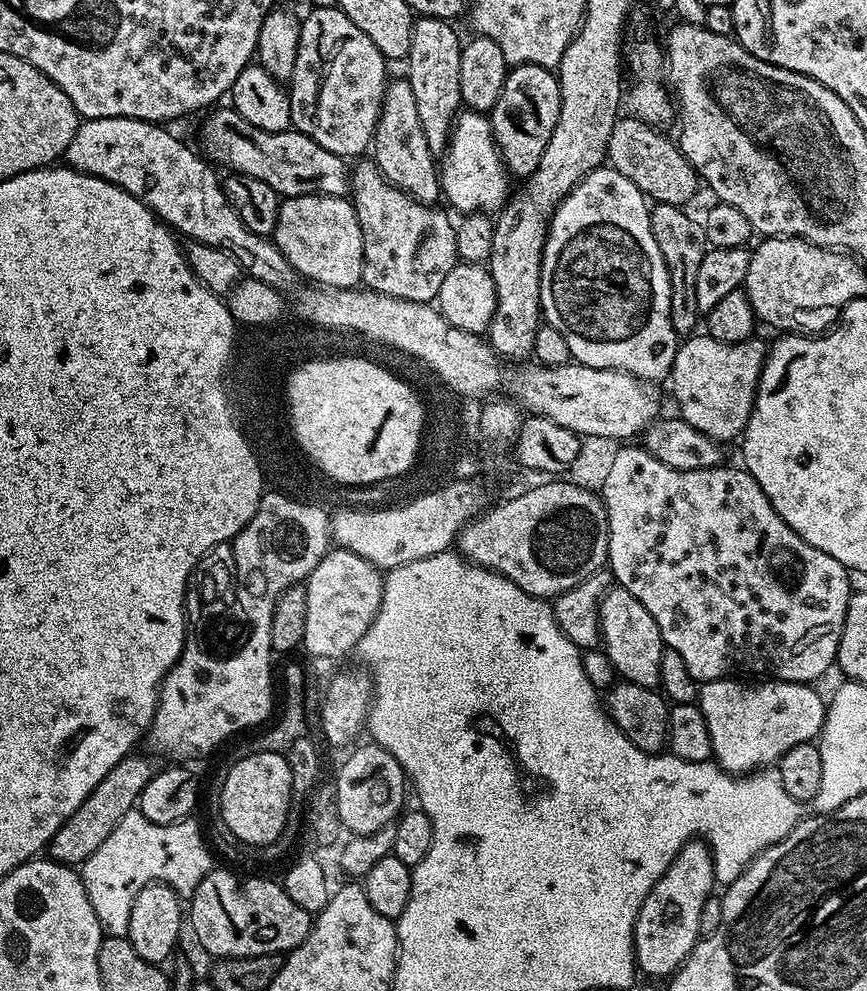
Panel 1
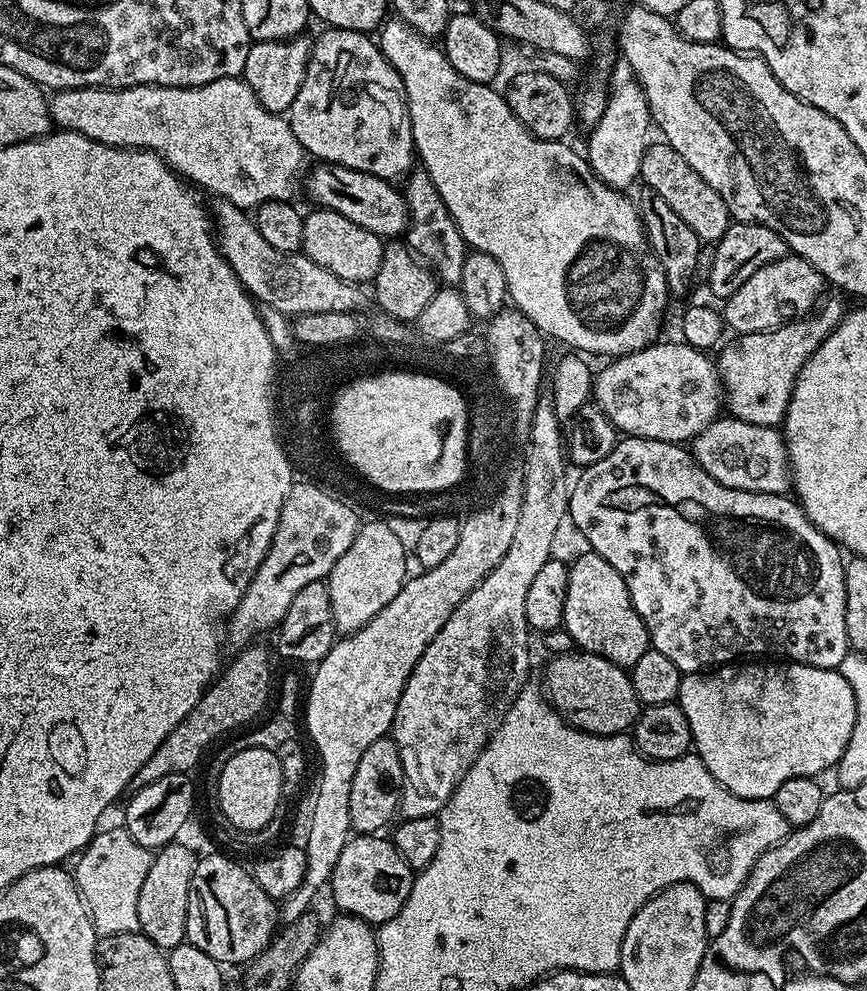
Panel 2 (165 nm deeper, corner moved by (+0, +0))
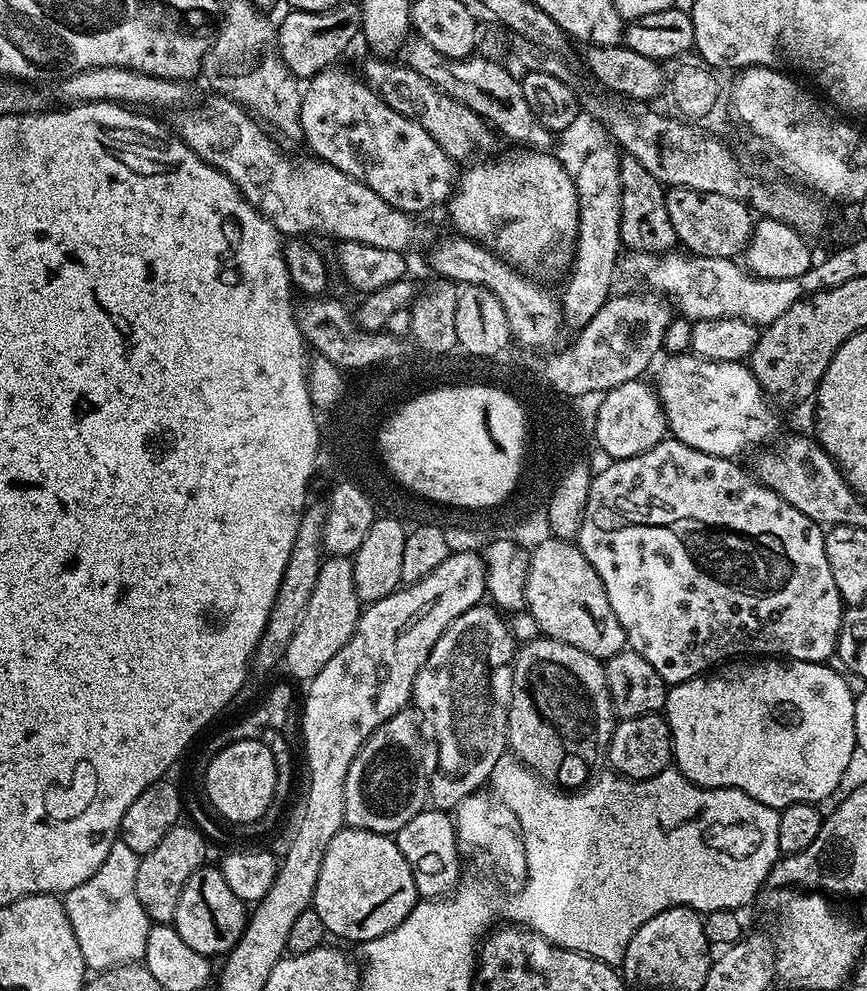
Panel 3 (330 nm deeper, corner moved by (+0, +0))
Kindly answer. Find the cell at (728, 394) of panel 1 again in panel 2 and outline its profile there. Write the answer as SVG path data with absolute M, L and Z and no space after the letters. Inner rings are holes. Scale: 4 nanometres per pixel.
M826 300L807 316L791 320L789 324L768 332L737 335L733 344L725 343L719 349L720 357L717 355L714 363L720 373L722 400L735 419L767 428L783 425L790 394L802 366L812 357L814 350L826 342L828 335L846 315L842 301Z

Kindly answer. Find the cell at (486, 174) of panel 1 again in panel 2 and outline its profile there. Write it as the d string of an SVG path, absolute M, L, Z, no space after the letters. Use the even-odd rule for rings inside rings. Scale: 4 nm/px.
M399 18L385 19L384 23L380 25L378 29L378 43L380 46L380 52L390 62L390 66L394 66L394 70L400 75L400 81L404 83L404 89L406 90L406 98L408 99L408 113L410 114L410 122L412 123L412 141L416 147L416 154L419 163L422 168L428 172L430 178L433 180L434 186L437 187L438 194L441 195L442 202L445 203L447 210L454 222L458 226L458 230L461 232L462 238L465 240L469 249L485 252L490 254L490 258L494 258L494 262L498 262L502 266L502 274L506 274L506 286L508 287L508 300L513 304L515 311L521 312L526 318L530 318L530 322L534 322L534 326L538 326L538 330L544 333L545 337L551 338L552 336L556 340L561 340L564 344L569 344L569 349L579 350L581 353L589 354L588 352L597 352L598 355L604 356L603 358L615 358L617 356L625 356L631 352L637 352L643 348L647 348L650 344L657 343L658 337L656 336L660 332L660 319L664 316L664 307L668 304L670 299L670 293L668 291L668 283L664 277L664 272L660 268L660 262L652 255L648 247L648 238L644 235L644 224L640 221L640 214L635 203L632 204L627 200L623 191L610 187L608 184L604 184L601 180L597 180L596 176L592 172L592 168L588 165L587 159L583 155L580 156L572 148L567 148L567 143L558 140L539 140L534 133L531 132L527 126L517 118L514 114L514 110L510 110L505 93L503 91L495 92L495 87L492 84L483 84L482 82L474 82L470 78L466 78L462 74L458 74L458 70L454 70L454 66L450 66L447 56L444 55L443 47L437 46L436 48L431 39L422 34L418 34L418 30L411 28L405 20Z

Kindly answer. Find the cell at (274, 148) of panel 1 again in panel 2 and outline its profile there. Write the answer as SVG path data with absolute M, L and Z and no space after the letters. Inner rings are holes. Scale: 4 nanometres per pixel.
M337 164L315 165L317 168L307 173L306 192L313 196L319 207L329 208L331 212L350 218L350 222L358 222L362 230L370 230L381 238L396 238L409 225L409 214L404 193L395 183L378 178L374 174L362 174L358 170L350 170Z

